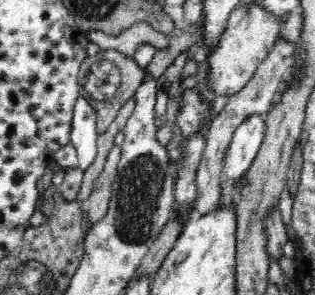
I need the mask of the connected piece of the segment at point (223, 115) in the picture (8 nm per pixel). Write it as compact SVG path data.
M284 38L278 39L278 43L274 45L274 49L258 64L252 79L242 87L230 95L226 105L218 111L214 119L212 119L207 133L207 142L203 156L198 168L198 177L196 177L198 197L195 201L194 213L195 215L206 215L208 212L216 209L221 198L222 191L222 168L224 153L229 148L234 129L252 113L266 114L268 109L272 106L275 97L280 91L283 80L290 73L290 65L294 61L294 51L296 43L287 42Z

